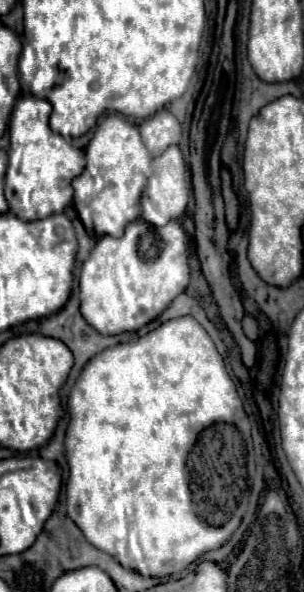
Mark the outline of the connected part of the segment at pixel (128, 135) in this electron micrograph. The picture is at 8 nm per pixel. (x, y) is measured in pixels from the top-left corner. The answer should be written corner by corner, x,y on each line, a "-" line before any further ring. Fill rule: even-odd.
107,116
97,126
95,136
85,148
85,155
87,166
83,174
73,180
73,188
75,188
73,204
77,208
79,218
83,226
87,228
89,236
95,236
95,238
103,234
121,236
125,224
139,216
141,192
145,188
147,178
151,176
151,154
147,152
135,124
119,116
-
91,202
93,202
93,208
91,208

